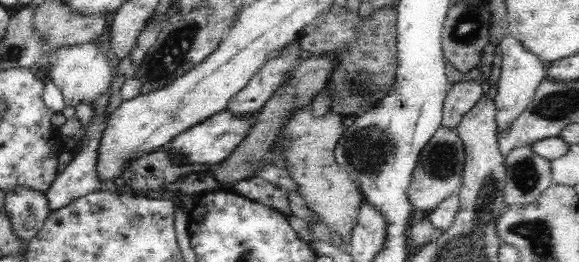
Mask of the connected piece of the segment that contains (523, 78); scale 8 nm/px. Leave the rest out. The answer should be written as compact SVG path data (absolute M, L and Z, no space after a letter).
M512 34L506 35L499 45L502 49L504 62L502 63L497 93L494 97L495 121L497 122L496 132L498 137L502 136L505 132L510 132L516 119L531 105L540 80L546 75L546 64L540 62Z

